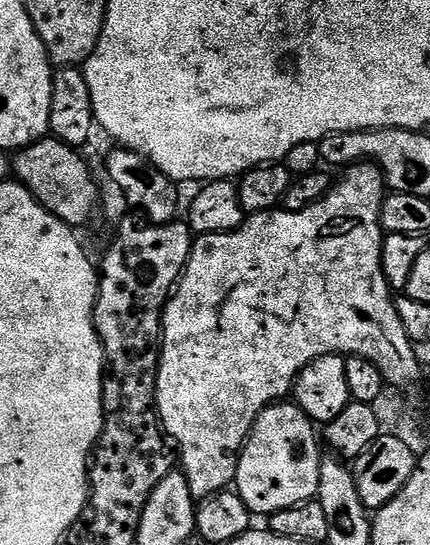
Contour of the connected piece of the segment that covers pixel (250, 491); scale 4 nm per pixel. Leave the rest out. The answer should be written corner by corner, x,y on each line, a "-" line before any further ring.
288,400
267,406
258,420
254,420
252,431
240,451
235,493
256,516
267,516
313,501
320,493
320,450
322,442
317,427
300,411
299,406

